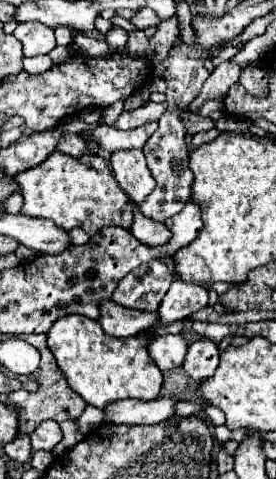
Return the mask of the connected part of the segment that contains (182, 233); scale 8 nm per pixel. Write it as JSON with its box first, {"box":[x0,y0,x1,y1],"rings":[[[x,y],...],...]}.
{"box":[160,200,202,256],"rings":[[[188,200],[180,214],[166,220],[166,226],[174,232],[174,240],[170,240],[166,248],[160,248],[160,256],[176,252],[178,248],[190,244],[198,236],[198,232],[202,230],[200,214],[202,214],[202,208],[194,200]]]}

